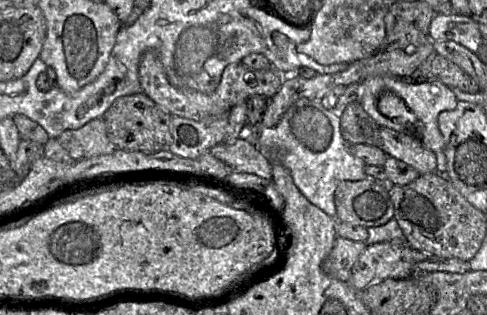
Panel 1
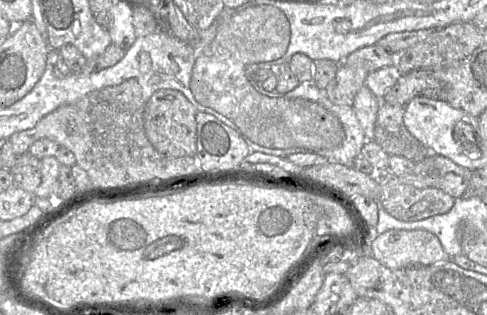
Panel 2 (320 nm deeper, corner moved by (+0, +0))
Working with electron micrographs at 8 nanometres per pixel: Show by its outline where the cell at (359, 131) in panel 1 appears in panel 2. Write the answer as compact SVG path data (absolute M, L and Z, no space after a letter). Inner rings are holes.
M381 101L372 140L388 155L401 156L419 163L432 153L408 131L403 116L404 106Z

